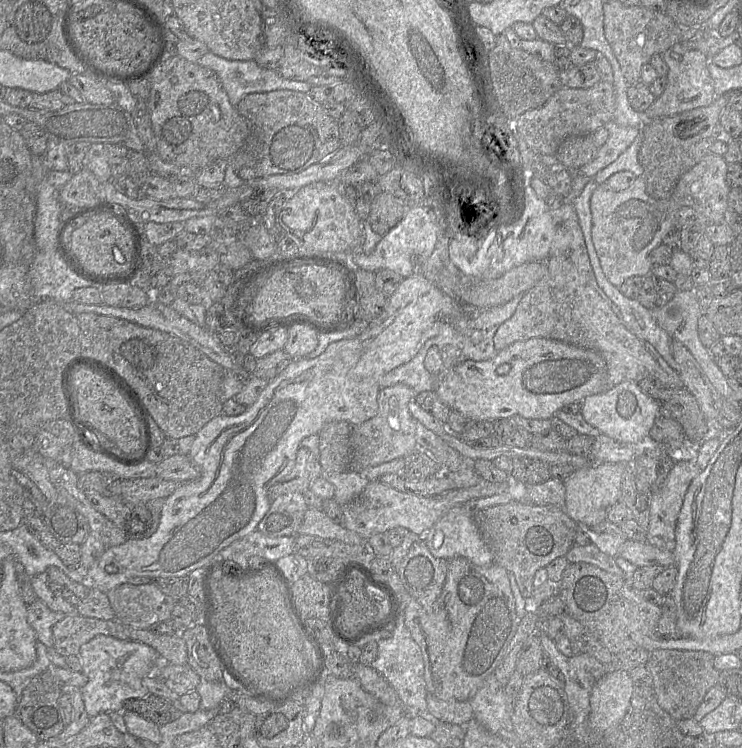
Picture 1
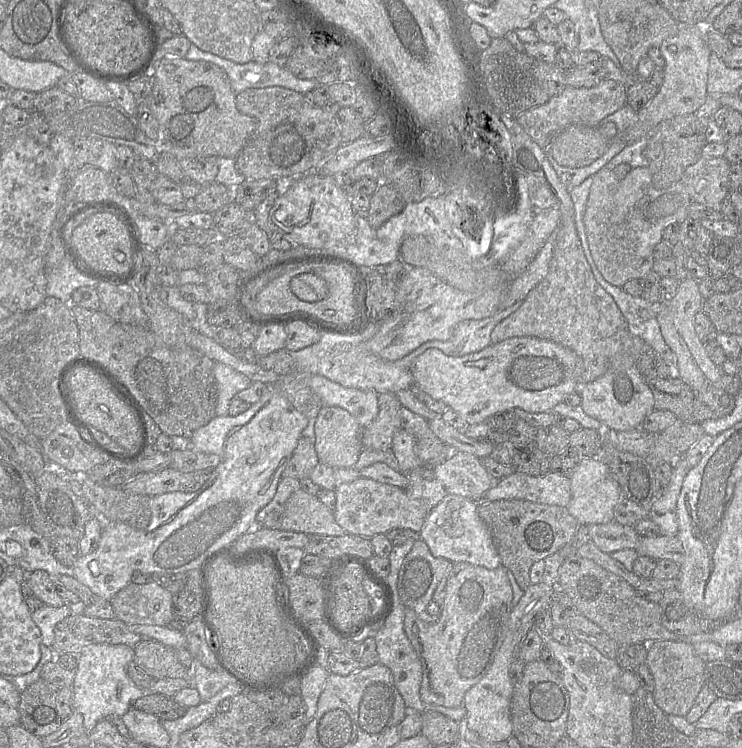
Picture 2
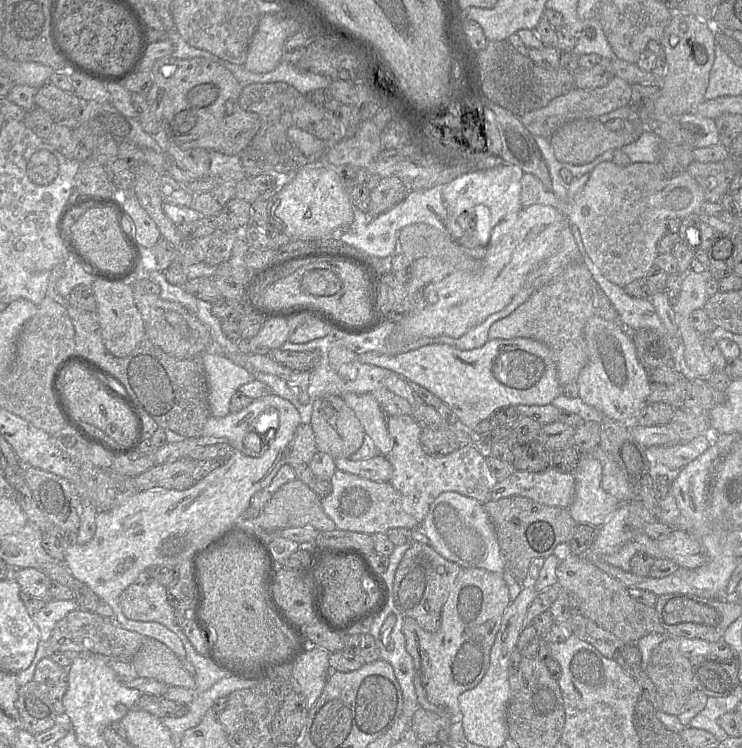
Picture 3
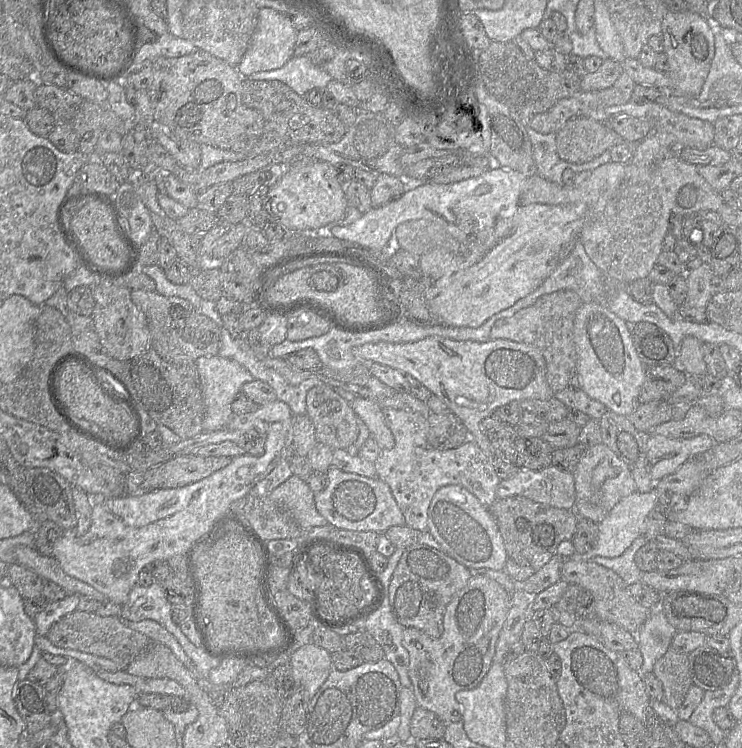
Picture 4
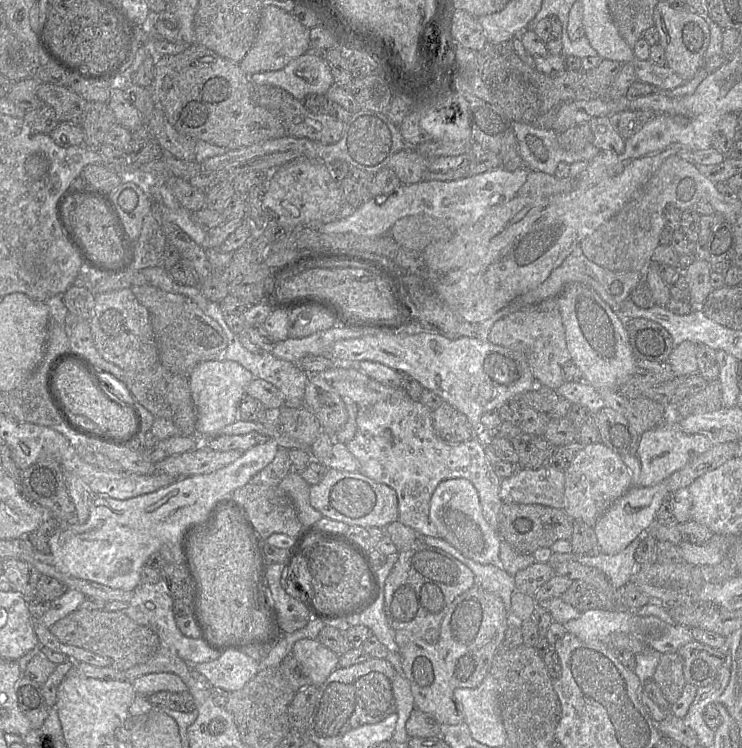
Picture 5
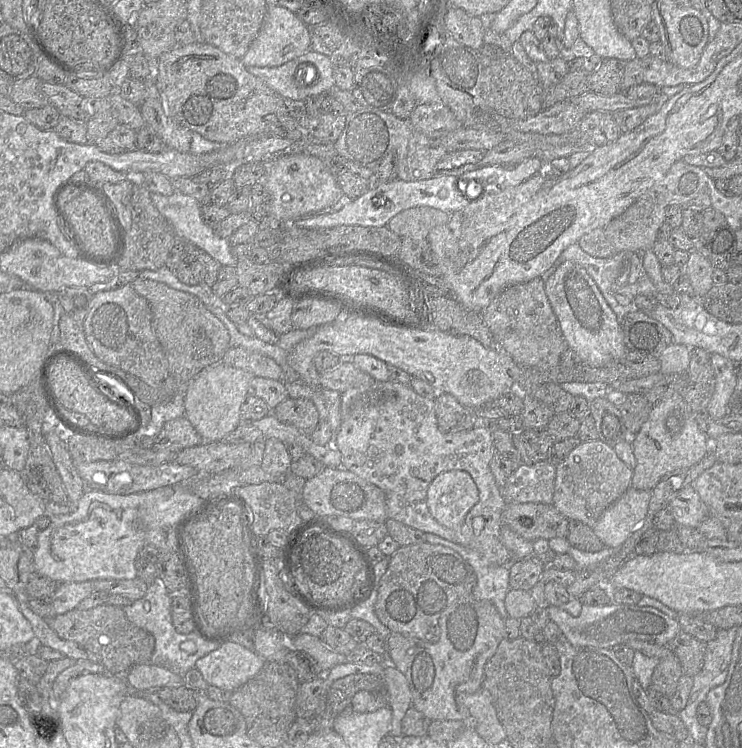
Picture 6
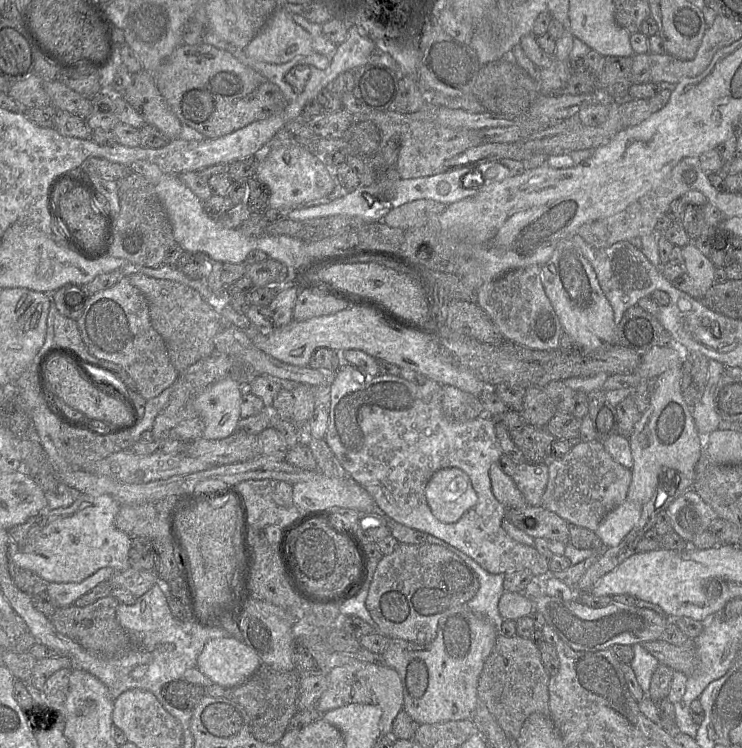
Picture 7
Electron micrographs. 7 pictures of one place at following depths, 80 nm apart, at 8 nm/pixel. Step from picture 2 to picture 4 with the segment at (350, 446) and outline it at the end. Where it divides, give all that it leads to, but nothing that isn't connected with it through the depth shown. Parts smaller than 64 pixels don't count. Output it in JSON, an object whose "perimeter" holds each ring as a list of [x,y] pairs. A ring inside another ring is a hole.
{"perimeter":[[[327,385],[315,386],[306,396],[307,415],[312,420],[318,443],[336,449],[349,449],[358,437],[358,416],[352,409],[350,401],[341,397]]]}

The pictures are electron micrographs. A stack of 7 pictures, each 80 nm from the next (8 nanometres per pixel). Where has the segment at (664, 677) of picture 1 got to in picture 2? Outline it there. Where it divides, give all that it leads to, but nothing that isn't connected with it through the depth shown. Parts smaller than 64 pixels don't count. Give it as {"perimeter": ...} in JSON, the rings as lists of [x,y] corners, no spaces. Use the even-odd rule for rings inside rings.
{"perimeter":[[[664,640],[648,644],[645,665],[654,680],[652,692],[655,704],[667,715],[685,717],[705,685],[705,664],[685,640]]]}

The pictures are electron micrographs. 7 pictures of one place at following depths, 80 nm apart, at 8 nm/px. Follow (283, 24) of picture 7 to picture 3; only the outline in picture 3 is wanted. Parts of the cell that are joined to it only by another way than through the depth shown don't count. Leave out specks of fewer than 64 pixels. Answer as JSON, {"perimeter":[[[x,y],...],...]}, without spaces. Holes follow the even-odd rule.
{"perimeter":[[[263,14],[252,36],[244,67],[253,73],[273,71],[282,61],[287,32],[274,15]]]}

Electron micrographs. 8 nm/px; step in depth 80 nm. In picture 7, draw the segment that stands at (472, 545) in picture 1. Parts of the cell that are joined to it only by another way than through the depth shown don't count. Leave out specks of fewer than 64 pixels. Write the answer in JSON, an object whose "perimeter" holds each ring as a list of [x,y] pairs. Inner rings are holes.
{"perimeter":[[[456,467],[436,471],[425,495],[433,515],[446,524],[457,522],[478,501],[470,477]]]}

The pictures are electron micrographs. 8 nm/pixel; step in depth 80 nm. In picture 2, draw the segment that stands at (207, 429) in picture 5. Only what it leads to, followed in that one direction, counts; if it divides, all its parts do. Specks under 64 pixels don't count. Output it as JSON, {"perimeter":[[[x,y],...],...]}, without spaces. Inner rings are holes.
{"perimeter":[[[215,362],[214,376],[217,384],[216,416],[226,416],[231,400],[240,391],[248,388],[252,381],[221,362]]]}

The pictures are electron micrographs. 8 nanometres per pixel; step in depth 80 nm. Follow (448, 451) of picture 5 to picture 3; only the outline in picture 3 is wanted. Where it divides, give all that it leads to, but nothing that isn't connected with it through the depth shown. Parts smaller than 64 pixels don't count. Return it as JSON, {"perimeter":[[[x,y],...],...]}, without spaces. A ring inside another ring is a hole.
{"perimeter":[[[411,415],[387,416],[388,431],[394,446],[385,457],[392,465],[392,486],[402,496],[403,510],[422,524],[430,505],[443,492],[457,492],[484,504],[491,501],[491,492],[498,480],[492,475],[486,457],[477,447],[467,444],[442,457],[426,454],[420,443],[423,425]]]}

